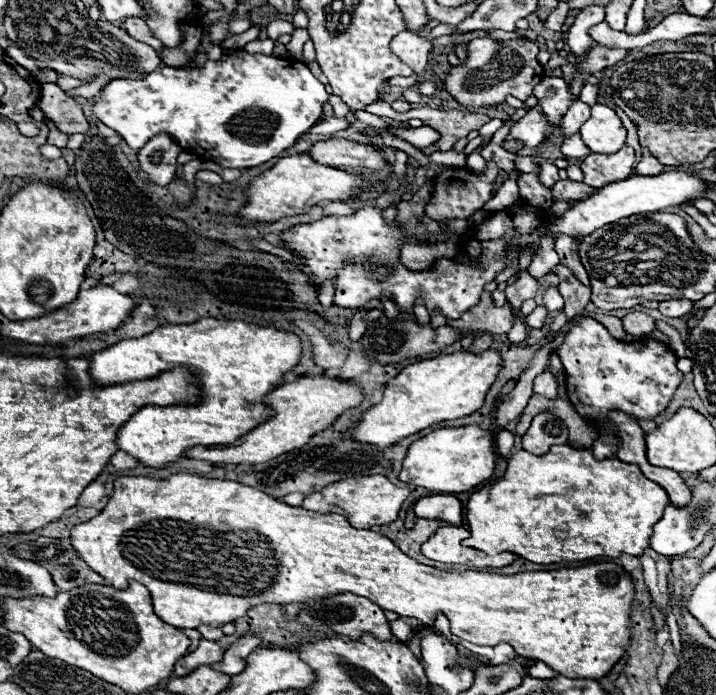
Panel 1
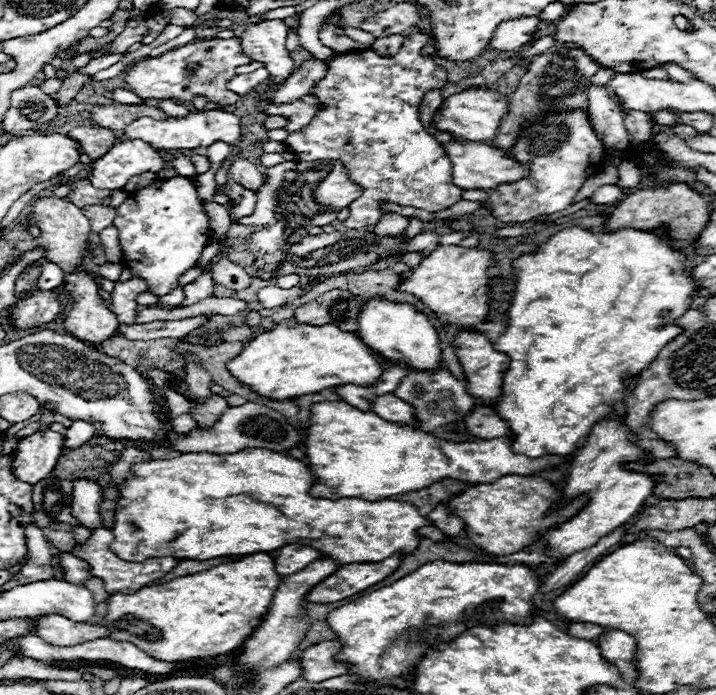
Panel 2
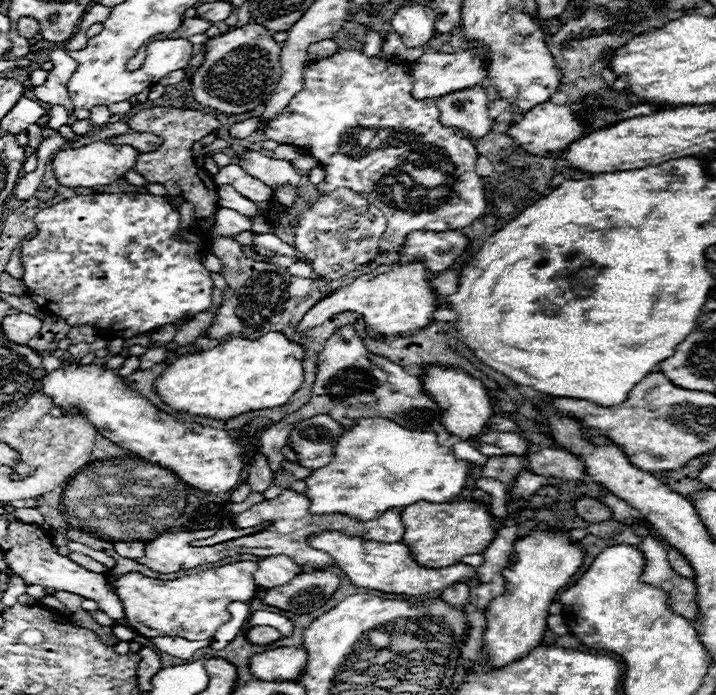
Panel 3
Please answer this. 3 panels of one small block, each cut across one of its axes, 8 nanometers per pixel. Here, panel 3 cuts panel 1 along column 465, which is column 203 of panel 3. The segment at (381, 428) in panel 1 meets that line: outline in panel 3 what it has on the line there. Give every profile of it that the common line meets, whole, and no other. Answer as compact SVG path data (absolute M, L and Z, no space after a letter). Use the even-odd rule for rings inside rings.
M268 332L260 340L232 338L210 350L204 350L200 354L180 356L156 378L154 390L162 398L162 402L166 402L176 412L186 412L190 416L206 416L206 418L216 418L216 420L230 420L230 418L236 418L246 412L286 404L290 400L290 396L300 388L302 376L304 376L302 346L292 344L280 332Z

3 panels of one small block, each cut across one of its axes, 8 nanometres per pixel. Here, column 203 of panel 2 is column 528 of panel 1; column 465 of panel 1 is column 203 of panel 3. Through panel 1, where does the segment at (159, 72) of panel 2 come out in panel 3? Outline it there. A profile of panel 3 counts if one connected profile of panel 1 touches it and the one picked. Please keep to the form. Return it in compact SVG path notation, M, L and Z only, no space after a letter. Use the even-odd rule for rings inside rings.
M248 24L208 40L206 58L192 76L192 96L218 112L242 114L262 106L276 90L280 76L280 44L272 40L272 32L262 24Z

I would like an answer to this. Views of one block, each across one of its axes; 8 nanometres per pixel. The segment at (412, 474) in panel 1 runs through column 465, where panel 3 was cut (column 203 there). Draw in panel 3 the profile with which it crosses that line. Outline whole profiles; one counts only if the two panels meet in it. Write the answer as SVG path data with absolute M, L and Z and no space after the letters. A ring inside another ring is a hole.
M64 362L64 368L48 372L42 378L42 388L48 396L52 396L54 406L62 406L64 412L74 408L84 410L98 432L110 442L152 464L170 468L196 490L210 494L232 490L238 484L244 464L248 462L246 454L250 446L246 442L232 436L228 430L174 420L172 416L160 412L146 398L138 396L132 388L126 388L116 370L104 370L104 366L98 364L74 366Z

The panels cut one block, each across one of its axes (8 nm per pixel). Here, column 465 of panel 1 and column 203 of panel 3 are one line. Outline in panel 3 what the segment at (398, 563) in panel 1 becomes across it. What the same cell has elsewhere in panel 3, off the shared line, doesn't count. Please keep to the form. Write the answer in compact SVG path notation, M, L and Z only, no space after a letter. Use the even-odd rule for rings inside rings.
M234 562L176 580L158 580L142 576L140 572L128 572L114 580L114 588L122 602L128 626L138 634L146 638L172 636L186 640L206 640L214 636L220 624L230 620L226 610L230 602L248 602L254 596L256 568L256 562Z

